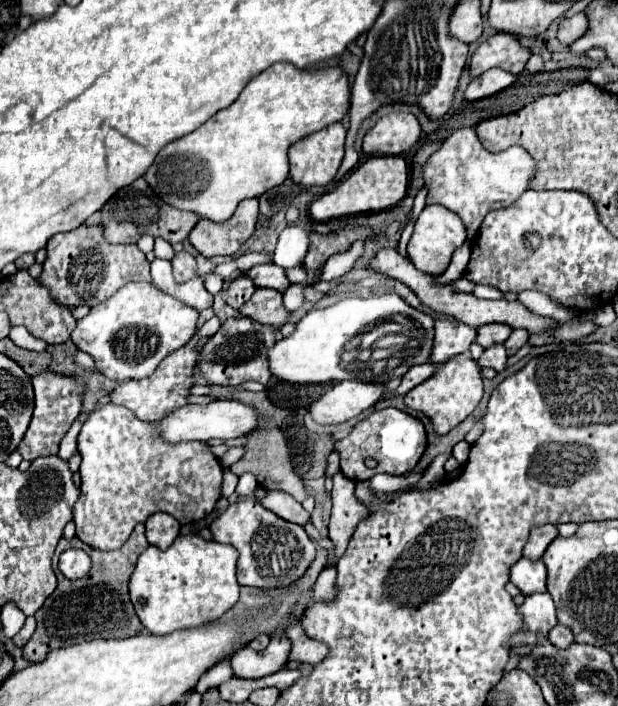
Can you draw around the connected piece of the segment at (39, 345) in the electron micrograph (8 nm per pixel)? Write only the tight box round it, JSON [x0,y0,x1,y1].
[9,326,49,352]

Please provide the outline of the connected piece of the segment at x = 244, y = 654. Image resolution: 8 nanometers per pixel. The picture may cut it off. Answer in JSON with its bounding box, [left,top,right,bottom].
[231,636,291,680]

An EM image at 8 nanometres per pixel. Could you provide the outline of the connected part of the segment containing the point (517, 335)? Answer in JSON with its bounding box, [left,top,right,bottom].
[505,328,529,356]

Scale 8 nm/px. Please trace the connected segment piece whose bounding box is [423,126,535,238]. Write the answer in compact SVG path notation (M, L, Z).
M465 126L453 130L453 134L441 142L439 150L423 164L427 204L441 204L459 214L467 226L467 236L471 238L479 230L487 212L511 206L529 188L533 172L535 164L527 150L513 146L493 154L481 146L475 128Z

